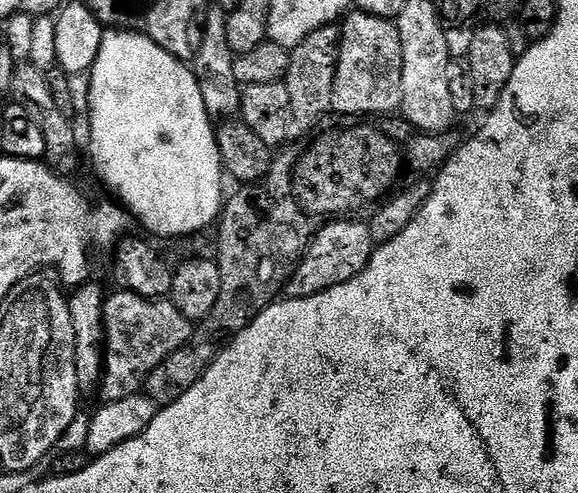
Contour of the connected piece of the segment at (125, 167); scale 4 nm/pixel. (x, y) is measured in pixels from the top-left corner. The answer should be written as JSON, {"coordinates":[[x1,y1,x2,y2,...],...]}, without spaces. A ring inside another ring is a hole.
{"coordinates":[[108,29,104,32,102,49,98,49,98,57,94,61,90,72,90,97,86,112,88,127,92,132,88,135,88,151,92,154,92,167,96,175,113,191,115,198,126,208,129,216,134,217,148,230,153,231,162,238,180,239,183,235,194,235,204,231,208,226,215,224,220,218,221,210,226,202,224,179,226,172,224,162,220,159,220,150,216,140,216,127,214,120,206,109,206,101,202,101,202,89,196,80,195,70,185,60,176,59,162,45,150,41,148,35,139,35,136,31,127,29]]}

